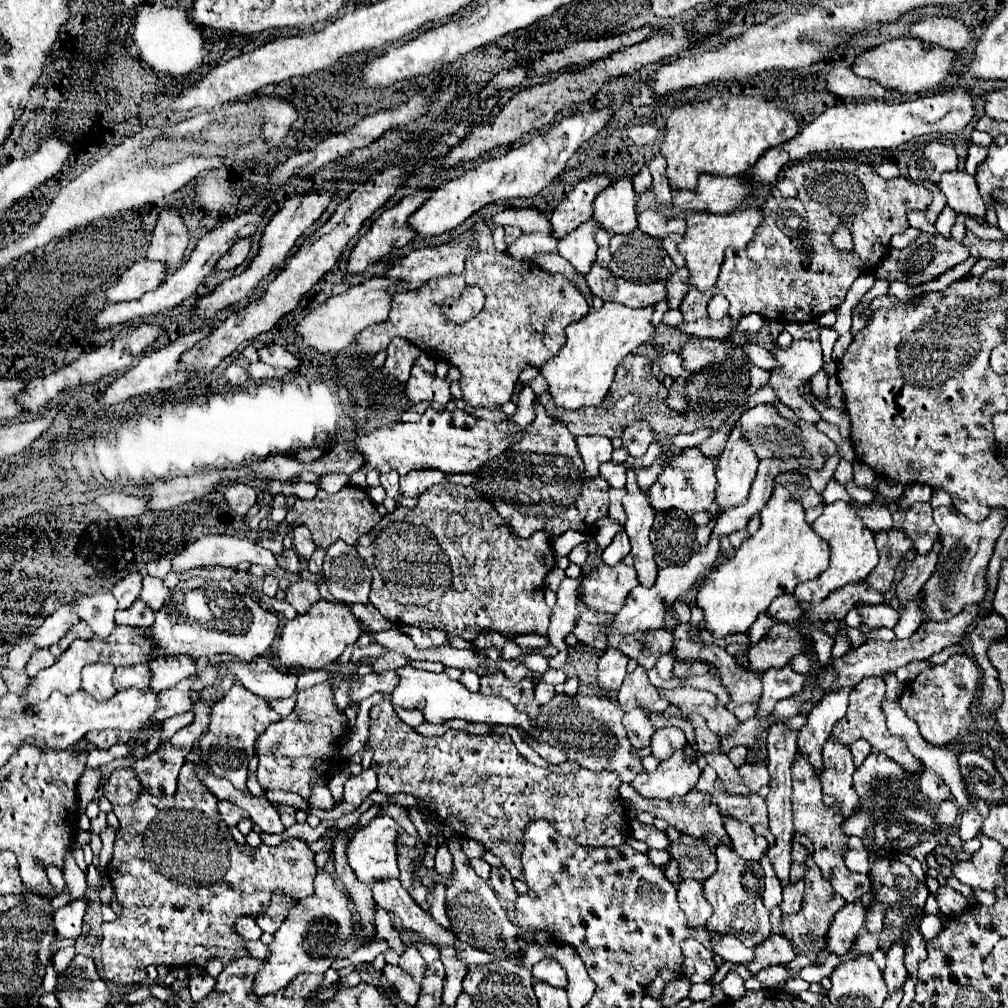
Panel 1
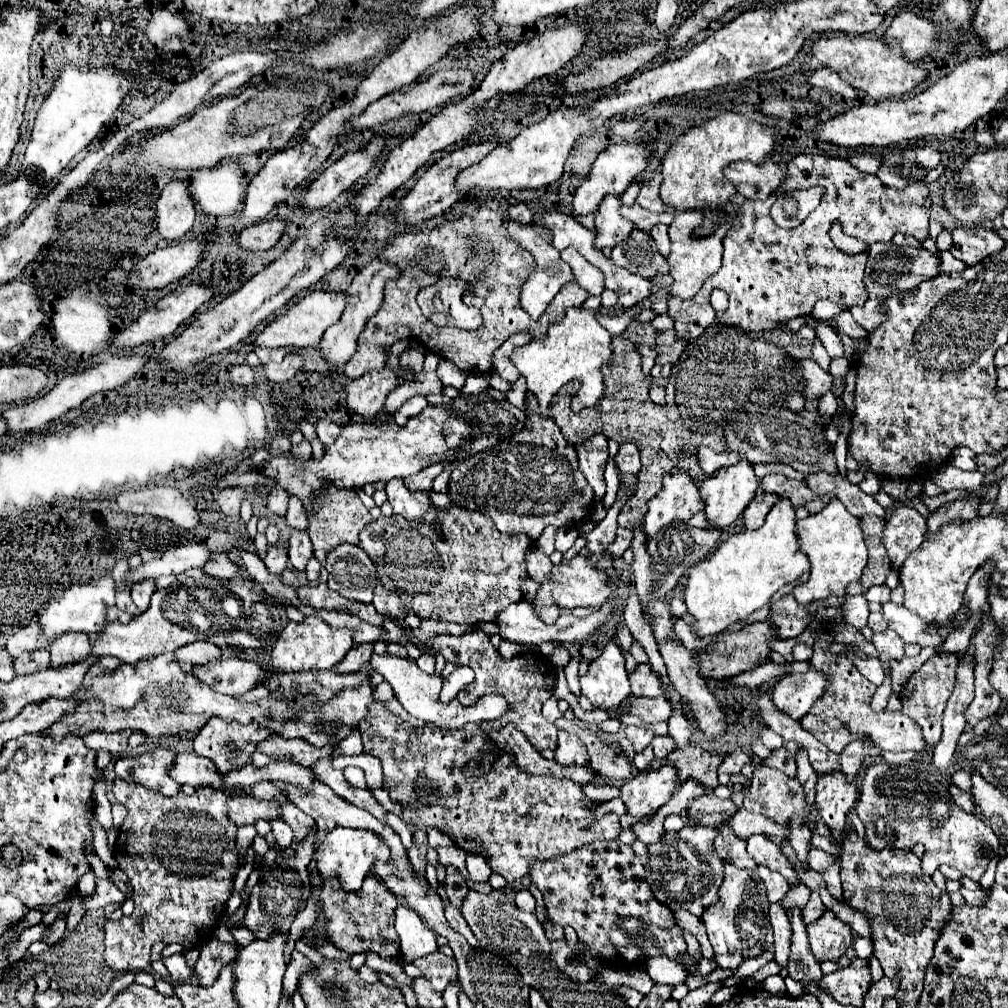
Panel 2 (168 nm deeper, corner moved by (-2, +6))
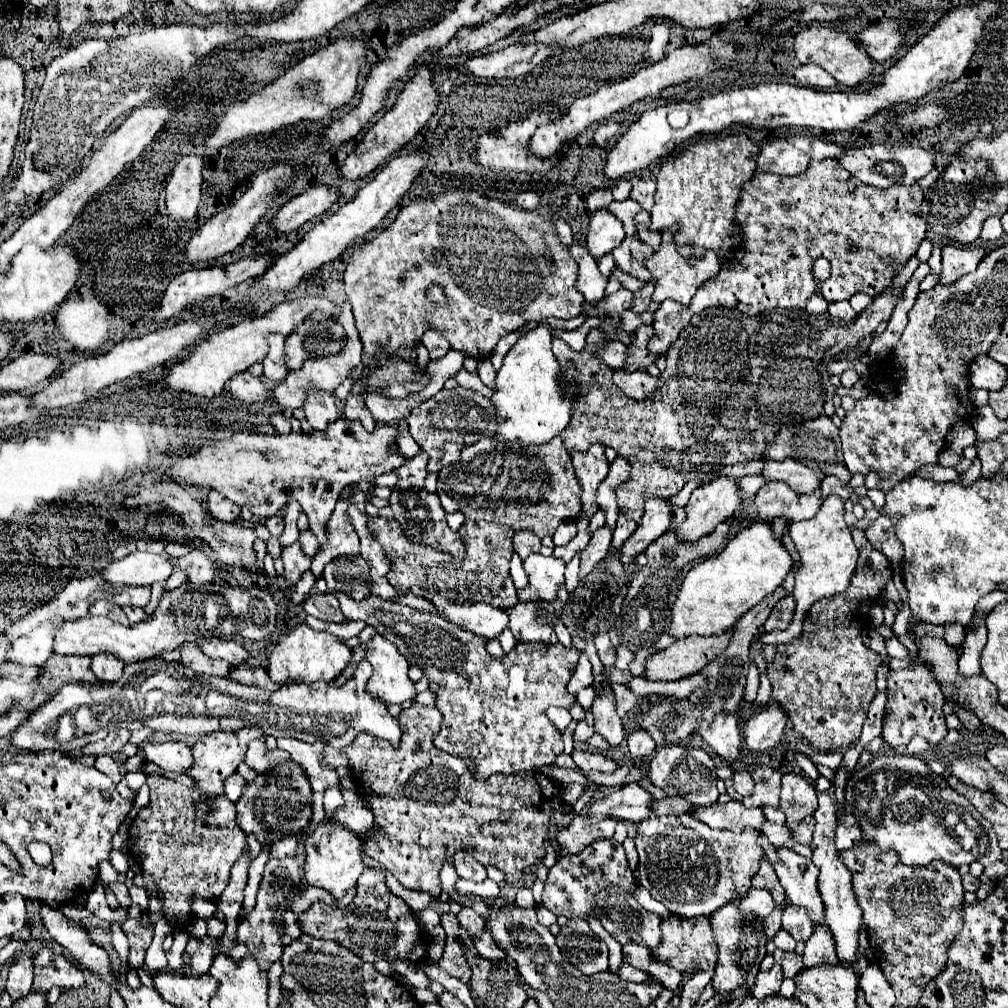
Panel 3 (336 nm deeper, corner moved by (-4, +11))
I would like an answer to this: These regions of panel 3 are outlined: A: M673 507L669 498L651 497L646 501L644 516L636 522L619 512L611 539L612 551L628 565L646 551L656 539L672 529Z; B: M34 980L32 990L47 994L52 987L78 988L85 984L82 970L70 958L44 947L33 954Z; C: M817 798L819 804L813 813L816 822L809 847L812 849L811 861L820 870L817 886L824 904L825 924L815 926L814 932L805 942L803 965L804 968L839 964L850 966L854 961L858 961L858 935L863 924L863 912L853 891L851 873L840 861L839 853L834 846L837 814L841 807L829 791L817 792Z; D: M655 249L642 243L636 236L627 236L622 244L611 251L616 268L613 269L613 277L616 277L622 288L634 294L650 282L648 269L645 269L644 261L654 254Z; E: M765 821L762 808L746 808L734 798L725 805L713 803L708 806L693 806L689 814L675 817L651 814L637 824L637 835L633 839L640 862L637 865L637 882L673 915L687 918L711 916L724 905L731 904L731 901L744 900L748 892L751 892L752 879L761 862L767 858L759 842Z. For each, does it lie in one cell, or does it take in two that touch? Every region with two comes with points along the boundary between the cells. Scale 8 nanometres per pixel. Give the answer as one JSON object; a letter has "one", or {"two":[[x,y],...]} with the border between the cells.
{"A":{"two":[[638,522],[637,527],[619,547],[617,552]]},"B":"one","C":{"two":[[825,924],[831,933],[835,957],[839,963]]},"D":{"two":[[616,267],[640,278],[645,283]]},"E":{"two":[[689,814],[711,828],[728,828],[740,833],[749,825],[759,833]]}}

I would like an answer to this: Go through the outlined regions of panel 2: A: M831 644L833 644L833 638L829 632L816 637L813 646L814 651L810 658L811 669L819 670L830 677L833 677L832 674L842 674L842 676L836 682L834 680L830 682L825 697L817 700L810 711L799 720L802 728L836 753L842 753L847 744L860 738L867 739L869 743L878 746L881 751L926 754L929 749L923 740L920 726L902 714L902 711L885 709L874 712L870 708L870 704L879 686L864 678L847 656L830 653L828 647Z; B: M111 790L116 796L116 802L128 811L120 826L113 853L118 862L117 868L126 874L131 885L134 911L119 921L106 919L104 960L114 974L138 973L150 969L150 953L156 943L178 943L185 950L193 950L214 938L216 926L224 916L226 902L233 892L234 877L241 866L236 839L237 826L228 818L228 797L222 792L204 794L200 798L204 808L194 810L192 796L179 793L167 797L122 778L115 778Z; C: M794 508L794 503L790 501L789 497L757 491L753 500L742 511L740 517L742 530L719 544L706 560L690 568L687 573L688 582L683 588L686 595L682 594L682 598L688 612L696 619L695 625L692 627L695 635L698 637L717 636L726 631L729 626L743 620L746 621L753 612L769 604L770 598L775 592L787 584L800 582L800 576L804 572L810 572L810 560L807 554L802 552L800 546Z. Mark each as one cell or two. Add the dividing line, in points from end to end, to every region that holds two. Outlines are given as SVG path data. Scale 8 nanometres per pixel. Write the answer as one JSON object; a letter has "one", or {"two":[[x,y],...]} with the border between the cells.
{"A":"one","B":"one","C":{"two":[[779,496],[767,512],[764,521],[758,527],[755,529],[742,529]]}}

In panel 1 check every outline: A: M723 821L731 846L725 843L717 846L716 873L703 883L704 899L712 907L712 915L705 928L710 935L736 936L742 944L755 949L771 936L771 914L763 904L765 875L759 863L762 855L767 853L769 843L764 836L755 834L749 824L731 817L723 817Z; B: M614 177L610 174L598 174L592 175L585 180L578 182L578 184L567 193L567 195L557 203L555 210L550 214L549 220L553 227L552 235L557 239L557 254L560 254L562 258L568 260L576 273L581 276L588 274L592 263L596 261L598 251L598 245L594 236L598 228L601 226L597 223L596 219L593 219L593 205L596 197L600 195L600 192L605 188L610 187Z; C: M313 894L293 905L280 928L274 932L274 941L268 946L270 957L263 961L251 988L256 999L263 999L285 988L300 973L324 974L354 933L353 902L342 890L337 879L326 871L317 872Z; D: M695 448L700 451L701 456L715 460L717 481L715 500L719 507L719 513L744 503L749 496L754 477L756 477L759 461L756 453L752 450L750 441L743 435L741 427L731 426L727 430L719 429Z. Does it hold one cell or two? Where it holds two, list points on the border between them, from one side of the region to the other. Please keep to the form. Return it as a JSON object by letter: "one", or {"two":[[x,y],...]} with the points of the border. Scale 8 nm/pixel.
{"A":{"two":[[730,847],[746,861],[758,862]]},"B":{"two":[[592,219],[585,220],[566,235],[557,239]]},"C":"one","D":{"two":[[733,426],[726,439],[723,451],[715,461]]}}

